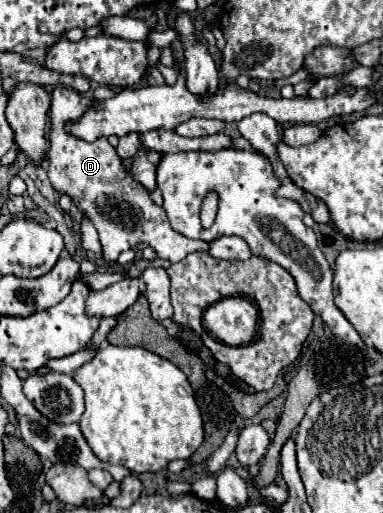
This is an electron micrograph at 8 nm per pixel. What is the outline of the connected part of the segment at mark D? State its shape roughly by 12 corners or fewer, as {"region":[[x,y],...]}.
{"region":[[51,93],[47,175],[115,263],[145,243],[177,263],[209,241],[171,229],[105,139],[65,131],[95,99]]}

